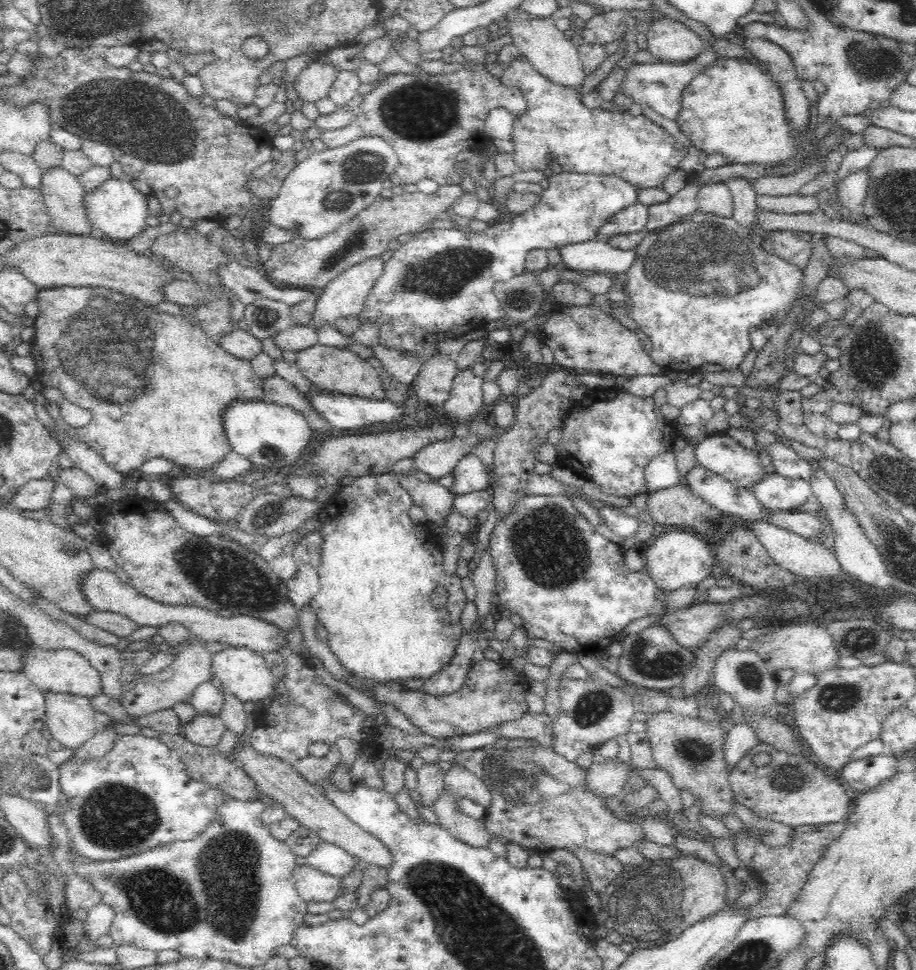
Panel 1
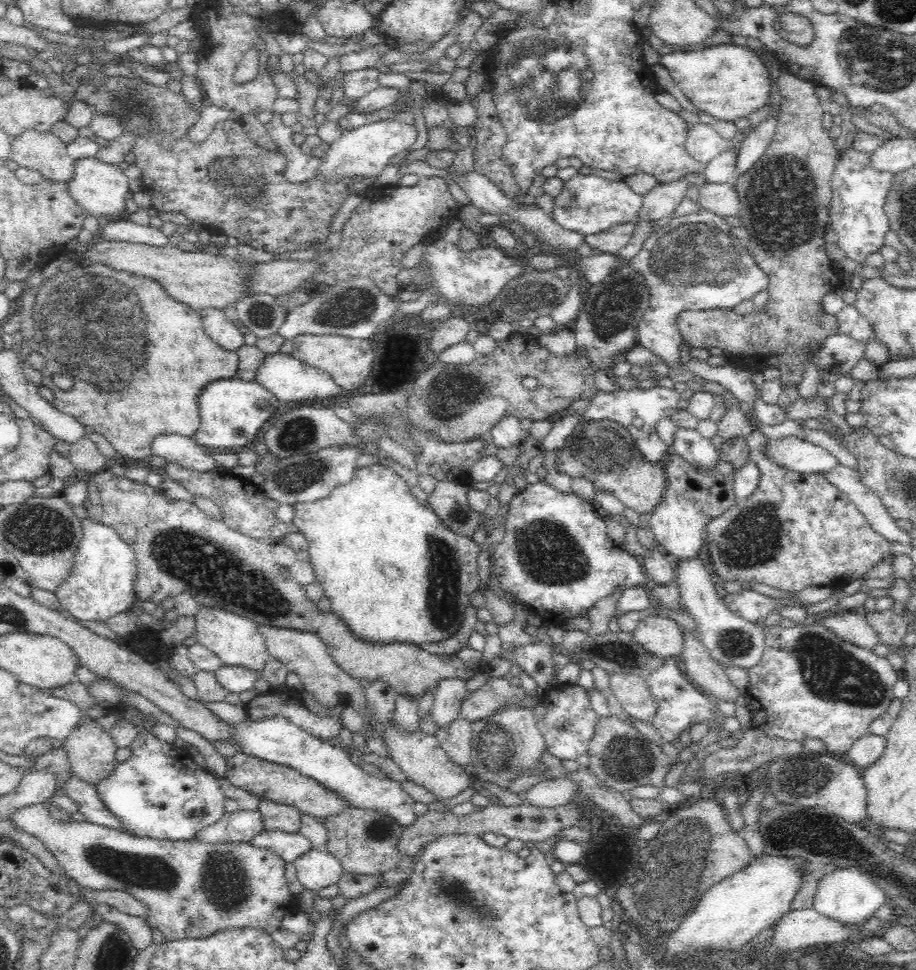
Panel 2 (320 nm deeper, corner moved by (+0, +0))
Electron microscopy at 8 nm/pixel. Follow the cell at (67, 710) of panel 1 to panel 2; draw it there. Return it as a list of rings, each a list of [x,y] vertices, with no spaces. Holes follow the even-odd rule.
[[[88,718],[78,730],[62,742],[62,748],[67,752],[74,776],[97,784],[103,781],[118,764],[116,760],[116,744],[109,732],[104,732],[94,719]]]

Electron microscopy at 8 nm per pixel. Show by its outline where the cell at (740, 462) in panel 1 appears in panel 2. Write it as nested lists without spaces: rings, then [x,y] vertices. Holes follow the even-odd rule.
[[[786,436],[767,440],[766,454],[776,464],[800,474],[822,473],[831,471],[840,465],[832,453],[807,439]]]

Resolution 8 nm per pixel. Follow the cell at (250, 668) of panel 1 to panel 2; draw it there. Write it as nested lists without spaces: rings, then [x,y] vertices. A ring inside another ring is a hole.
[[[203,605],[199,606],[193,618],[196,622],[195,635],[198,643],[216,654],[223,665],[242,666],[252,671],[263,671],[270,657],[265,646],[264,635],[260,633],[260,625],[228,610]]]

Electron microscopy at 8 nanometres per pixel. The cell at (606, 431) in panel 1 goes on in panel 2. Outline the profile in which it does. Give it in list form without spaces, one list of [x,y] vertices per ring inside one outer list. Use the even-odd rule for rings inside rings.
[[[658,385],[653,388],[625,390],[618,389],[612,392],[598,391],[592,399],[592,404],[585,410],[585,418],[589,420],[613,420],[626,428],[633,436],[637,451],[650,462],[662,462],[671,450],[657,433],[656,425],[661,418],[672,416],[679,409],[680,393],[672,388]]]

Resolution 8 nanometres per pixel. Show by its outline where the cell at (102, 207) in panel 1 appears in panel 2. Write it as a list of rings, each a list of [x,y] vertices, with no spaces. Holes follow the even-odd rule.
[[[96,156],[85,157],[74,162],[74,173],[67,184],[70,197],[78,203],[88,214],[99,217],[102,214],[114,216],[124,214],[124,202],[129,192],[129,184],[124,172],[118,165],[110,165],[98,161]]]

